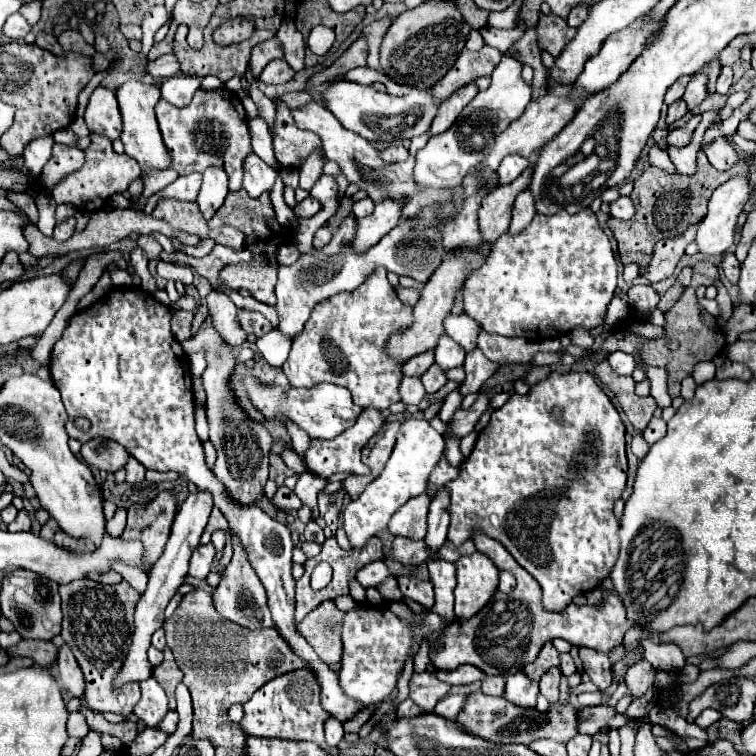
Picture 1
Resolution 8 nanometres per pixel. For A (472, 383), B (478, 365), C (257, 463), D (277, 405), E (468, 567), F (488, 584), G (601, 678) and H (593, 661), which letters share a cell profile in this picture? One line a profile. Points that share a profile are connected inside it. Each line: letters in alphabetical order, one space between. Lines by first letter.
A B
C
D
E F
G H

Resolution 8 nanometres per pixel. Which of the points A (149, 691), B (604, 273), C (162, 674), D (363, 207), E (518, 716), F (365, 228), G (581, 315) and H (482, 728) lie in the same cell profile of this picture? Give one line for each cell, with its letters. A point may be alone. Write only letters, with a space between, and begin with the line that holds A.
A
B G
C
D
E H
F

